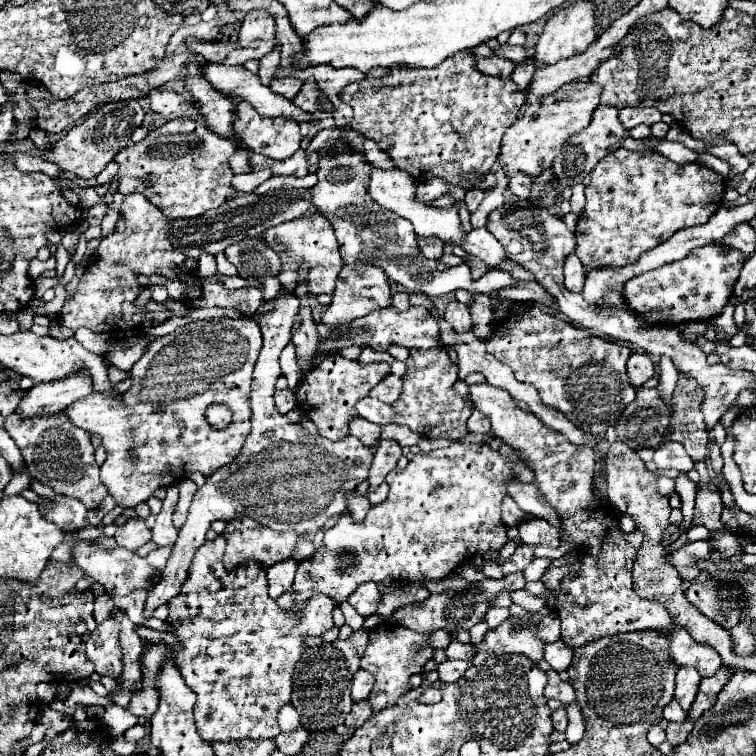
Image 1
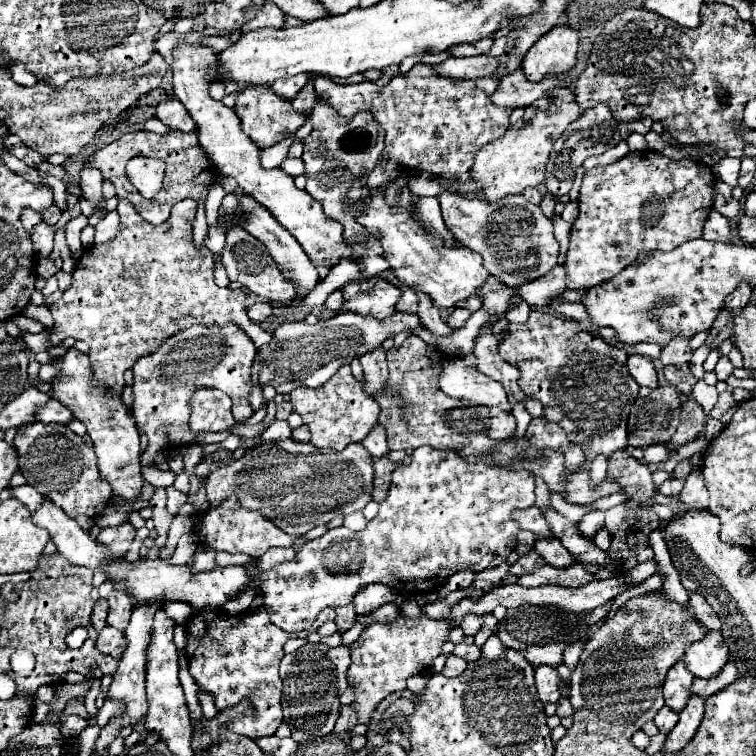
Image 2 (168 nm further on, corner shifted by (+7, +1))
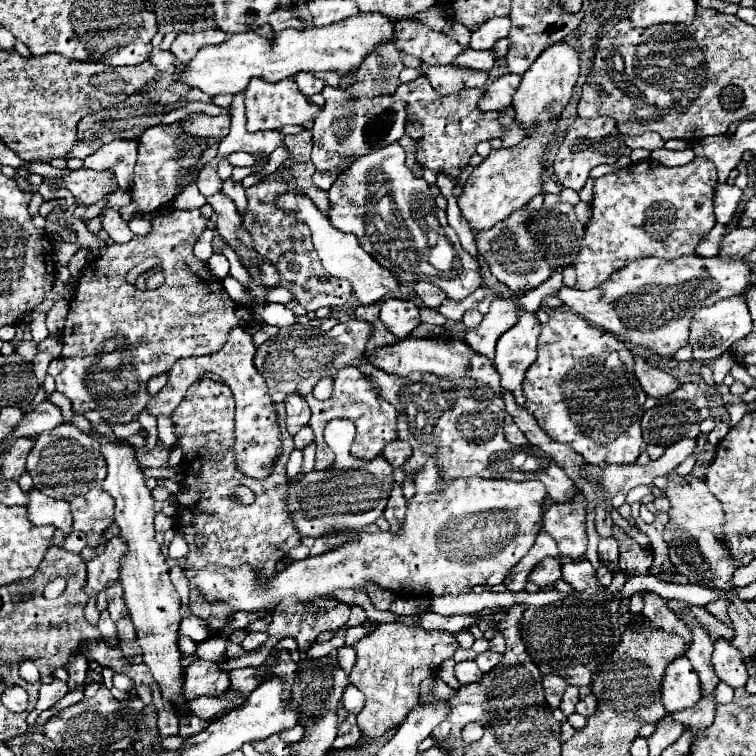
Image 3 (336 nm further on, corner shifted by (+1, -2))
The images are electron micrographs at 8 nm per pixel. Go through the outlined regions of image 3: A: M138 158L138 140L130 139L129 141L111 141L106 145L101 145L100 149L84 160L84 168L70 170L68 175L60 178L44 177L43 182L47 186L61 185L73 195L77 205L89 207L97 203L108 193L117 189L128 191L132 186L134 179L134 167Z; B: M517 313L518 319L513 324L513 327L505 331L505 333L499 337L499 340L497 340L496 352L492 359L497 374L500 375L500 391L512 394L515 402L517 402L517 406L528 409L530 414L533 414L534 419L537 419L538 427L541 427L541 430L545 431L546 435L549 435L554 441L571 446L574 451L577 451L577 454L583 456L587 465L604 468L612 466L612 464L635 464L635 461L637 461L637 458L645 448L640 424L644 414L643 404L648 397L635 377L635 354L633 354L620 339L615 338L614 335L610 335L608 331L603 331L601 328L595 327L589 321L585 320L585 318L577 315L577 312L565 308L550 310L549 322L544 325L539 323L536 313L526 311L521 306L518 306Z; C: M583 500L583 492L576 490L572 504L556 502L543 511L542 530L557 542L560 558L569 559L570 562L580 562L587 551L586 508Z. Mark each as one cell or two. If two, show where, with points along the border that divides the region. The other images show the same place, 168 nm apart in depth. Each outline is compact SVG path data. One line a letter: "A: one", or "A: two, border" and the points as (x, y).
A: two, border (84, 168), (109, 169), (113, 174), (116, 186)
B: two, border (542, 325), (537, 337), (536, 358), (524, 373), (522, 383), (526, 407)
C: one

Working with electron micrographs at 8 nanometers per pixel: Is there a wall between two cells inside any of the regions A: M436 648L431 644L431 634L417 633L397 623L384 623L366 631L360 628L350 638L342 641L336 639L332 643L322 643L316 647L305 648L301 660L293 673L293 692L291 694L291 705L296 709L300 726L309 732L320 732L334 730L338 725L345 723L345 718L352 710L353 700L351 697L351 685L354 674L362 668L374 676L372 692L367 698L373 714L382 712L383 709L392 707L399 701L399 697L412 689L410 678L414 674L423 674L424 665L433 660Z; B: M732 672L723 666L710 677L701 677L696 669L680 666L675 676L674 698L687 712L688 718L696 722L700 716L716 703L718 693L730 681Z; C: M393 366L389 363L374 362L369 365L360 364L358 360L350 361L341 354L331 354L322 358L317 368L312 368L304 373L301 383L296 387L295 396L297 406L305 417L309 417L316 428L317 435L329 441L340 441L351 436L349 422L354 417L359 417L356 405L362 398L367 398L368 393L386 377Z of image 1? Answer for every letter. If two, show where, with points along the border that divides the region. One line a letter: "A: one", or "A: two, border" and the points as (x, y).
A: two, border (368, 631), (367, 644), (359, 661), (361, 667)
B: two, border (702, 677), (698, 684), (695, 699), (686, 711)
C: one

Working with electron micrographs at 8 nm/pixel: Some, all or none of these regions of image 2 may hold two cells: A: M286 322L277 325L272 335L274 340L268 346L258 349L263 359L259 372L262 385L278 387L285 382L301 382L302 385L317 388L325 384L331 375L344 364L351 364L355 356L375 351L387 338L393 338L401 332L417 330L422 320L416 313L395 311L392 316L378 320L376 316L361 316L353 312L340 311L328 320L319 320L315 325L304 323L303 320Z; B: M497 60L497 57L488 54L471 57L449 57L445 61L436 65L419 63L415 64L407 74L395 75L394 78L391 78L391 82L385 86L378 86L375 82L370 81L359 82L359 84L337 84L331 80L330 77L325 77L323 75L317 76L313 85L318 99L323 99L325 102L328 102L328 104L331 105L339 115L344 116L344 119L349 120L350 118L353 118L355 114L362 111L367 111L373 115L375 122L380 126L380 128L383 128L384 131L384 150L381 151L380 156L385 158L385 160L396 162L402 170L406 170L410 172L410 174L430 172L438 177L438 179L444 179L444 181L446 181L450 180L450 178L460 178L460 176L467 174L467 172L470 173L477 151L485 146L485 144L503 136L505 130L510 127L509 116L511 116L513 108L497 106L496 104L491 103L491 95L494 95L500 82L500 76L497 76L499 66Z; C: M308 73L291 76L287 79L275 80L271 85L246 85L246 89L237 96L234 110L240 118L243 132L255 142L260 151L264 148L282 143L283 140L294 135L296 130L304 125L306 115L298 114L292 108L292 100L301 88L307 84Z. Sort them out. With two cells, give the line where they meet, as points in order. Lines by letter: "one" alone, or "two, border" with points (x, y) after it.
A: one
B: two, border (435, 65), (433, 68), (438, 73), (450, 77), (465, 79), (487, 75), (496, 76)
C: two, border (270, 86), (270, 89), (277, 95), (290, 101)

